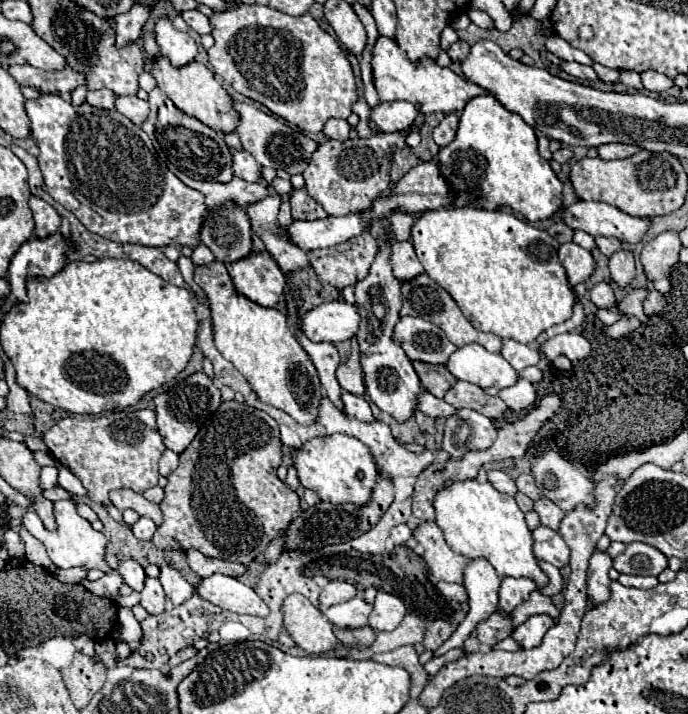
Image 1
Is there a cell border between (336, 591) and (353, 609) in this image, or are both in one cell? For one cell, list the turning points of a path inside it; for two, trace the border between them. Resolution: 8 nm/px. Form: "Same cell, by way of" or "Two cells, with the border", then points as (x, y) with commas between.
Two cells, with the border (324, 609), (351, 600), (354, 596), (356, 596), (357, 591)

